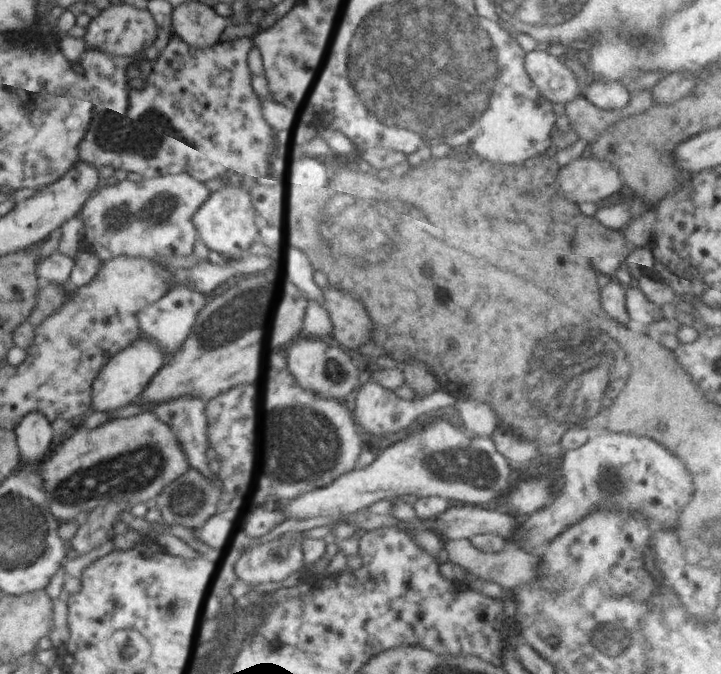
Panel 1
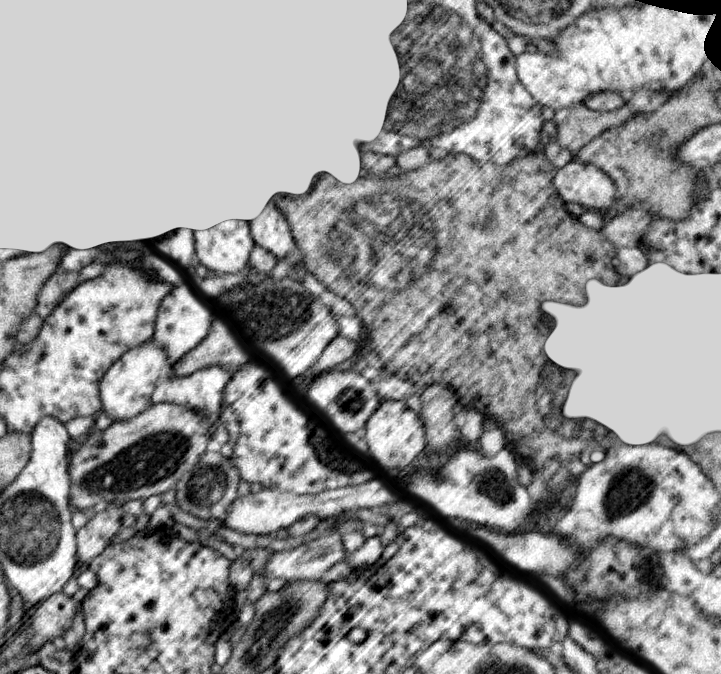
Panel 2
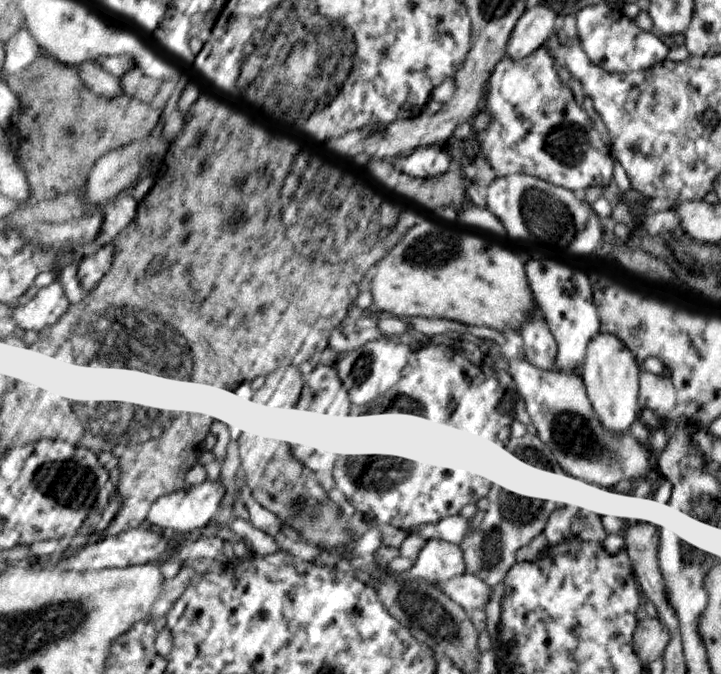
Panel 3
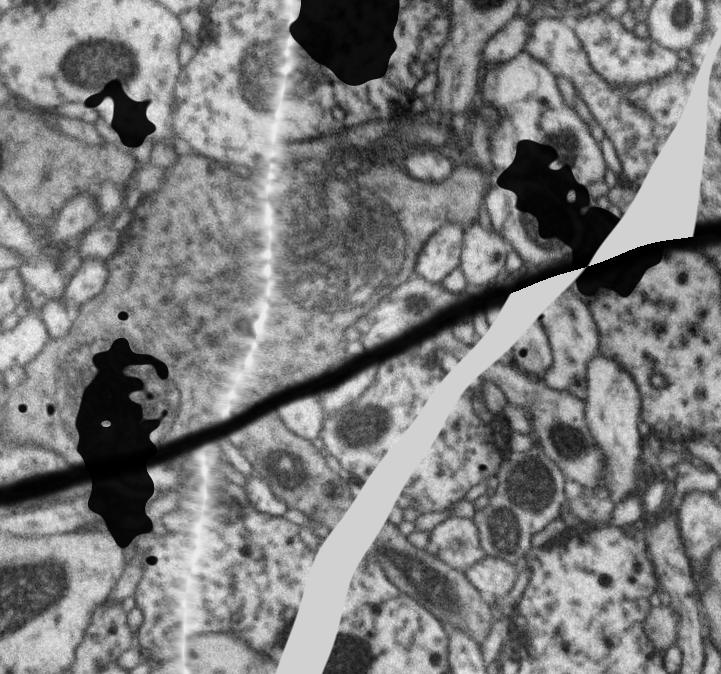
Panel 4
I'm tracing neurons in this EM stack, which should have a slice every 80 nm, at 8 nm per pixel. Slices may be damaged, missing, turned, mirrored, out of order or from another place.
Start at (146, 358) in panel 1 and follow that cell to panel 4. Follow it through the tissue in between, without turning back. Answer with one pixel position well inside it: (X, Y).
(613, 403)

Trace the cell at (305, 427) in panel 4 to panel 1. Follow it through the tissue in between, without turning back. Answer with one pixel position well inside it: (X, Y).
(378, 411)

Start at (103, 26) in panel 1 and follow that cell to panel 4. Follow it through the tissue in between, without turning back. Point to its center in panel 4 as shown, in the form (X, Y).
(623, 60)

